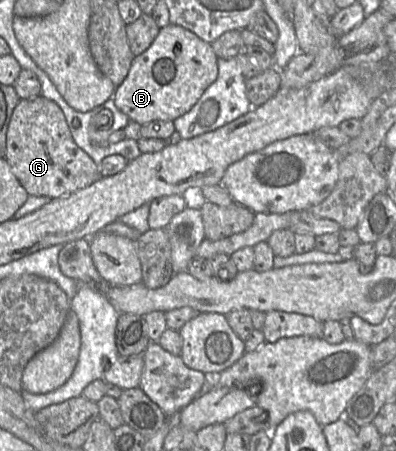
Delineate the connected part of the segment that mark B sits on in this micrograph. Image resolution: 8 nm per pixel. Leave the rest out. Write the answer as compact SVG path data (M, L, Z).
M169 24L160 31L151 46L139 56L135 56L127 77L116 87L113 95L116 107L129 119L140 125L152 121L171 121L189 112L205 90L218 76L218 57L211 44L203 41L182 26Z

